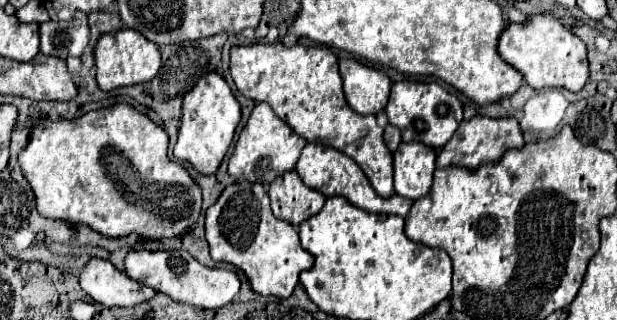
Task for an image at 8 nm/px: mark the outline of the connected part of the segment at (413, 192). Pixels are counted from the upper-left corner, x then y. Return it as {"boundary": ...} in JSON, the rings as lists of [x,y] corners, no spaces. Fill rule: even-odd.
{"boundary":[[[400,143],[394,151],[394,187],[396,193],[408,199],[428,195],[432,187],[432,173],[436,151],[424,143]]]}

